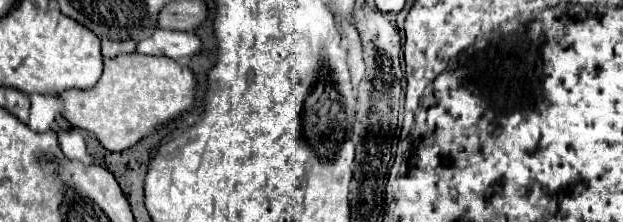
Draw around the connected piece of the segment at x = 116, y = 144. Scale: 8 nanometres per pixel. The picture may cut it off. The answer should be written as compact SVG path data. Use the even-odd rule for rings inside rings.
M155 30L137 44L139 54L105 58L101 80L91 90L67 90L61 94L65 104L63 116L77 128L93 132L101 146L111 152L123 152L139 140L161 130L167 122L193 110L197 100L197 76L191 68L175 62L177 58L195 56L203 50L203 42L193 32ZM153 54L153 56L143 56ZM175 58L175 60L173 60Z

